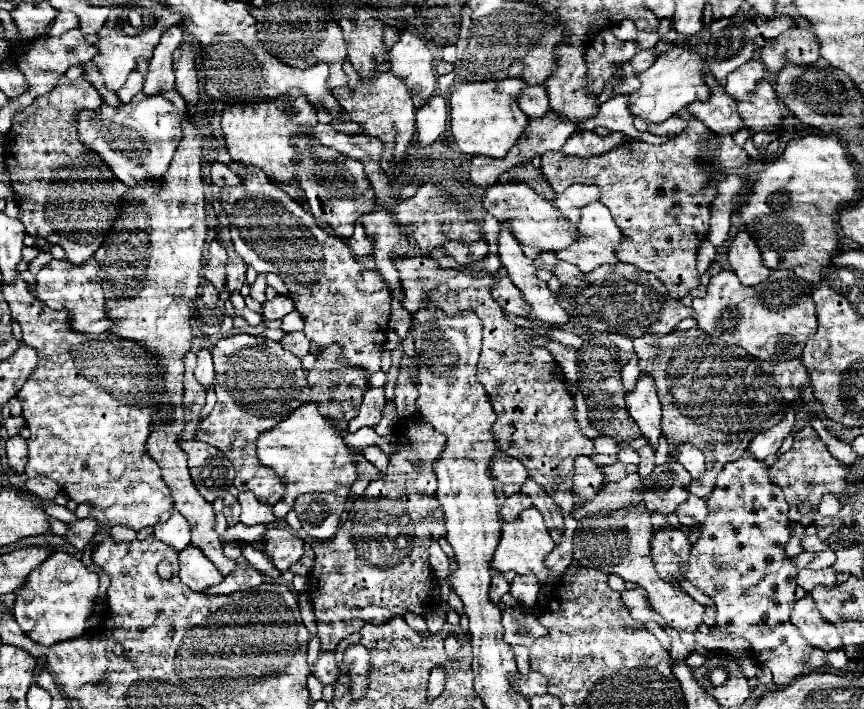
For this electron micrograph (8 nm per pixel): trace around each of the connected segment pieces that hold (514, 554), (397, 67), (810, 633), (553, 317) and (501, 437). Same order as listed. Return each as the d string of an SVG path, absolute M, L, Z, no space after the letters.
M527 508L521 512L521 516L517 518L517 522L513 524L507 524L503 522L503 528L501 528L501 542L497 546L497 552L493 556L493 562L491 562L491 568L499 570L499 572L517 572L517 574L535 574L539 584L545 586L545 584L555 584L559 582L561 578L557 576L557 580L553 580L553 576L549 576L549 568L545 568L545 556L549 556L549 552L555 548L555 542L543 522L543 516L537 508Z
M402 32L399 42L391 48L391 72L401 76L411 92L415 108L421 108L435 94L437 74L433 56L425 40L413 36L411 32Z
M811 594L795 602L793 612L791 612L791 622L801 630L803 638L811 646L817 646L823 650L833 650L833 648L843 646L837 628L833 628L833 624L829 624L821 616L821 612L817 612L817 606L813 604Z
M501 224L501 232L499 232L497 244L499 244L499 258L501 258L503 266L505 266L507 272L509 272L509 278L511 278L513 284L521 290L523 298L525 298L527 304L531 306L531 318L537 318L537 320L547 322L547 324L551 324L551 326L559 326L559 324L569 322L571 316L561 308L561 304L559 304L559 300L557 300L557 294L551 292L551 288L547 286L547 282L543 282L543 280L537 278L537 266L523 254L519 240L513 236L513 232L509 232L509 224Z
M429 256L397 258L396 268L405 290L403 308L410 313L427 308L435 301L437 308L449 316L471 310L481 318L483 352L477 364L477 380L487 390L497 414L493 430L499 448L521 460L529 470L529 478L547 494L571 490L569 480L573 478L573 462L581 454L593 454L593 440L581 432L575 420L575 400L553 354L547 348L531 344L531 340L541 334L507 320L503 308L491 296L491 286L495 282L493 274L479 278L465 272L443 270Z

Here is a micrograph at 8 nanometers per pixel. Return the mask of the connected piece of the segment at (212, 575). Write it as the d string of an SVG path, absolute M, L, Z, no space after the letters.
M183 548L179 552L179 580L193 592L201 592L207 586L219 584L223 576L219 570L201 554L199 548Z

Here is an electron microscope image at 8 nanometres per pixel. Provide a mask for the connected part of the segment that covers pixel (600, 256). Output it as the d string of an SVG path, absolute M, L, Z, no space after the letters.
M593 202L593 204L587 204L583 210L581 210L581 222L577 224L579 232L581 232L581 238L579 242L575 242L573 246L565 248L565 250L559 250L557 256L565 262L571 262L575 266L579 266L583 272L591 272L603 264L609 264L609 266L617 266L619 264L619 256L615 252L617 244L621 244L625 240L623 232L617 228L615 220L611 218L609 214L609 208L605 208L605 204L601 202Z

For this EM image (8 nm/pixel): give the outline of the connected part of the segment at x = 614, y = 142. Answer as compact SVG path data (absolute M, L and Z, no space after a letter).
M587 132L585 136L569 136L569 140L563 146L563 154L589 158L589 156L603 154L603 152L609 152L609 150L617 148L623 140L625 140L625 136L619 134L619 132L611 132L605 138L597 136L595 132Z

